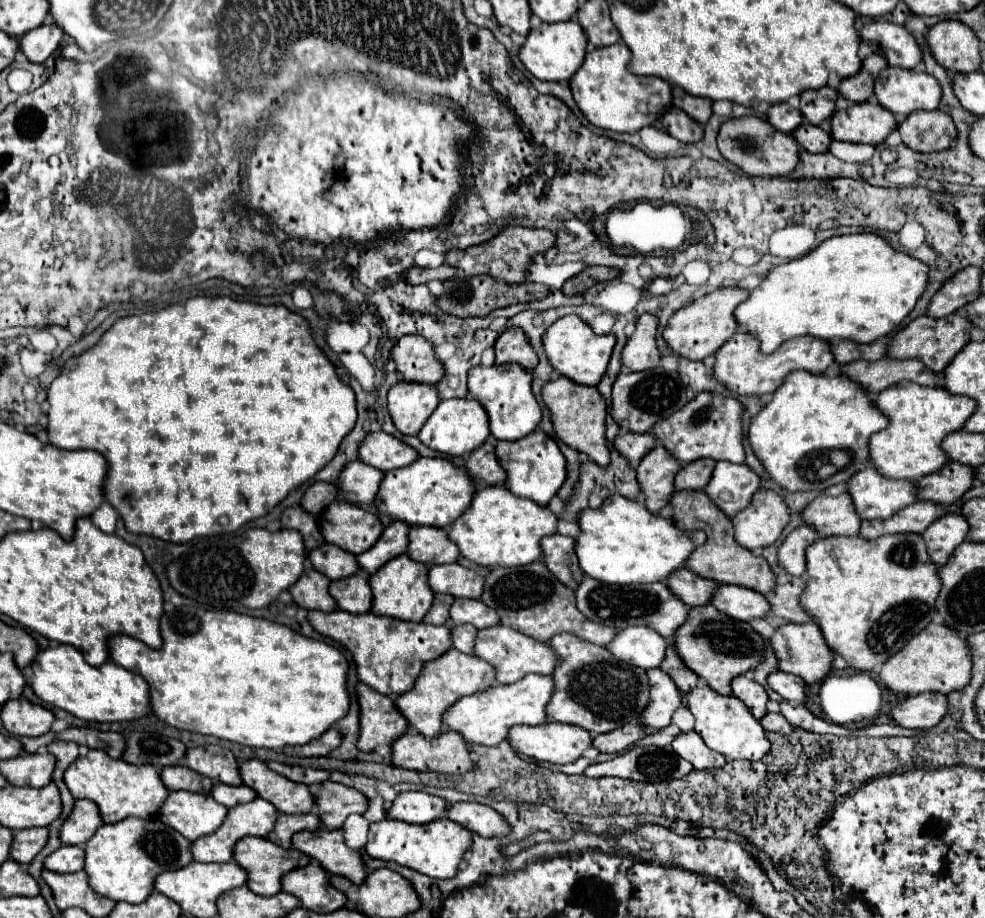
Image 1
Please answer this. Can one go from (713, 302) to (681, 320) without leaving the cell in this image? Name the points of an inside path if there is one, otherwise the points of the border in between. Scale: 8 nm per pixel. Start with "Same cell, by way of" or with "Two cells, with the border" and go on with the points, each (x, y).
Same cell, by way of (699, 313)

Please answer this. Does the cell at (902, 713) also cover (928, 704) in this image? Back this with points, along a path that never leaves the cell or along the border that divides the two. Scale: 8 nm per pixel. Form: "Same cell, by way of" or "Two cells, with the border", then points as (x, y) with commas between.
Same cell, by way of (915, 711)

